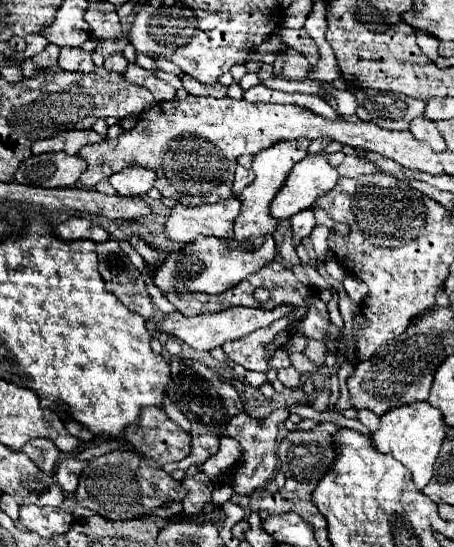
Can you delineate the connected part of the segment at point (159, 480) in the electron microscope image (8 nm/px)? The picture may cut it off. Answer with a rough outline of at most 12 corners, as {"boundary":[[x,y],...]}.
{"boundary":[[137,453],[89,459],[75,497],[121,521],[185,489]]}

